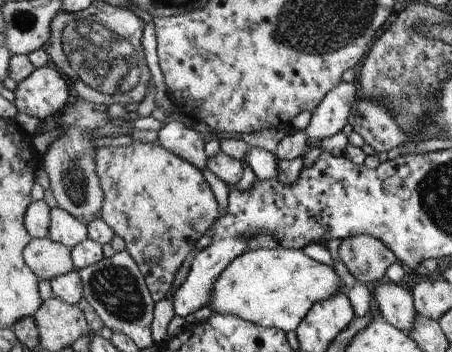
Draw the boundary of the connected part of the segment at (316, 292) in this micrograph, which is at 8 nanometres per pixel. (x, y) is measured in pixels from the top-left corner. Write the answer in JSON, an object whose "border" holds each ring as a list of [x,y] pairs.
{"border":[[[258,248],[242,252],[220,271],[217,281],[214,281],[214,285],[212,285],[208,309],[212,314],[232,314],[234,317],[240,317],[240,319],[255,323],[260,327],[276,328],[283,332],[294,331],[312,305],[326,297],[332,297],[339,290],[343,291],[343,288],[334,268],[310,259],[302,252],[302,248]]]}

